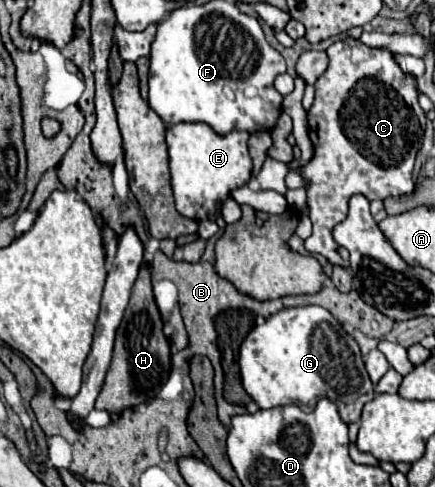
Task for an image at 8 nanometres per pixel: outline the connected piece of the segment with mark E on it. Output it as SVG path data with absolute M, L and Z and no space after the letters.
M176 123L166 127L166 145L170 157L172 189L176 209L194 221L216 219L220 205L234 187L242 187L250 179L252 161L248 155L248 131L230 131L218 135L206 123Z

